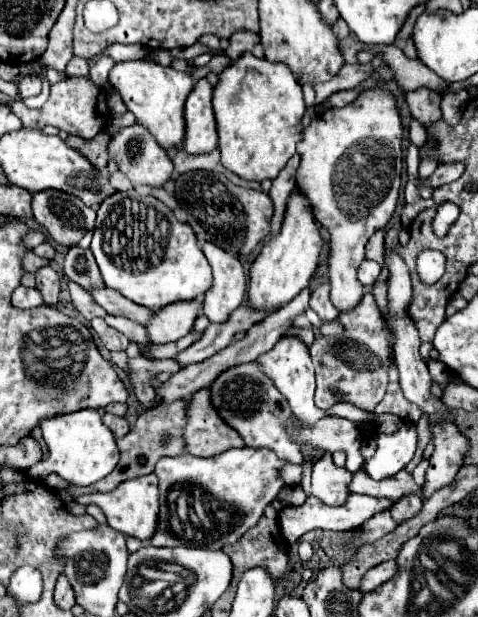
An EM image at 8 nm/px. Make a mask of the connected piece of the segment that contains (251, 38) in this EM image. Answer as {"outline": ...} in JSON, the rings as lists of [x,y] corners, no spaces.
{"outline":[[[236,30],[236,32],[230,36],[230,46],[228,46],[226,54],[228,54],[228,58],[236,60],[236,58],[238,58],[240,54],[244,54],[244,52],[252,52],[254,56],[264,58],[258,34],[250,32],[250,30]]]}

